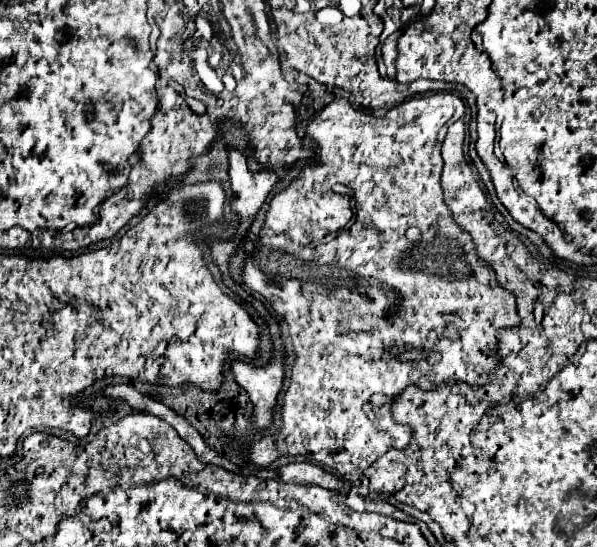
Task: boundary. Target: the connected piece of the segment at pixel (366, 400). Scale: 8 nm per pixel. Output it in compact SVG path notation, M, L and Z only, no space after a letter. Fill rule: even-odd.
M430 94L430 96L422 96L422 98L412 98L412 100L396 106L396 108L392 108L384 118L374 118L370 114L358 112L358 110L354 110L350 106L350 102L346 98L340 98L340 100L332 102L332 104L328 104L310 122L308 136L310 136L310 140L316 146L318 162L306 165L302 169L299 178L293 179L292 184L272 198L270 210L266 213L264 236L260 238L258 248L256 248L256 252L268 252L268 250L272 252L272 250L280 248L284 252L290 252L290 256L250 256L246 260L246 266L244 266L244 282L252 290L260 292L274 306L276 314L280 314L288 322L290 338L294 338L294 346L296 346L296 352L298 352L298 358L296 358L296 364L294 364L294 370L292 370L292 382L290 382L290 388L288 388L286 398L284 398L284 408L282 408L283 426L280 434L276 434L276 436L264 436L264 438L254 440L251 446L244 450L247 453L246 456L248 459L256 465L267 468L270 464L274 464L278 458L282 458L282 456L298 456L299 461L306 461L318 466L328 466L328 468L336 470L338 476L342 476L344 480L348 480L352 486L360 486L362 484L362 472L372 462L376 462L382 454L386 454L392 448L406 448L410 444L412 430L408 426L396 424L392 420L392 416L388 416L388 404L392 402L392 398L396 396L396 392L400 392L400 390L406 388L406 382L427 391L430 388L434 388L436 384L442 384L442 382L450 380L450 378L464 380L468 384L484 384L484 382L488 382L490 372L498 366L498 358L496 358L496 330L500 330L500 328L514 328L514 324L520 322L518 314L516 314L516 306L514 306L514 296L510 292L506 292L504 288L500 288L494 270L490 266L486 266L478 258L470 234L462 232L462 228L450 216L450 210L444 204L442 186L440 186L440 174L442 174L440 148L442 148L442 142L446 138L446 124L452 124L452 122L456 122L462 116L464 116L464 102L458 96L454 96L454 94ZM336 183L346 184L346 186L350 186L356 192L354 194L354 198L356 198L356 222L352 224L352 228L348 232L342 232L342 230L346 228L346 224L352 218L350 198L332 190L332 186ZM410 228L418 228L420 230L420 238L414 240L414 242L408 240L408 236L406 236L406 230L410 230ZM334 234L338 234L338 238L334 238L336 256L310 256L312 252L318 252L316 246L320 242L330 240L328 236L334 236ZM466 256L468 256L468 260L472 260L470 268L452 268L452 264L468 264ZM480 266L486 266L488 272L490 272L490 276L492 276L488 284L482 284L482 282L478 282L474 278L476 268L480 268ZM384 312L388 312L388 318L392 322L386 320ZM454 332L456 334L460 332L460 340L450 340L450 334L454 334ZM411 350L423 351L426 353L426 357L417 360L403 360L403 354ZM364 410L372 410L372 418L368 418L368 414Z

